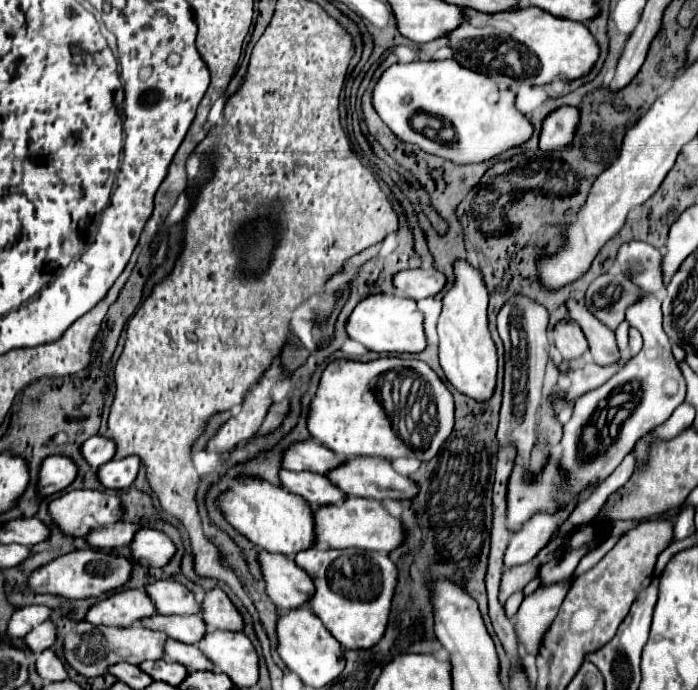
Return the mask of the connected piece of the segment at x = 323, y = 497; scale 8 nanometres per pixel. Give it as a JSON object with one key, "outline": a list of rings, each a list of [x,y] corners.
{"outline":[[[281,470],[281,484],[301,496],[307,504],[311,506],[333,506],[341,504],[347,496],[327,478],[315,472],[291,472],[291,470]]]}

